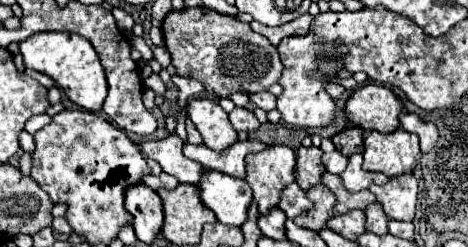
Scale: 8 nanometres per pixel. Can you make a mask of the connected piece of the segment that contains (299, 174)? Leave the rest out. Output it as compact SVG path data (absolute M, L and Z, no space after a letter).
M300 147L296 151L296 183L300 189L308 191L310 187L320 183L320 177L324 173L324 165L320 161L322 149L320 147Z

